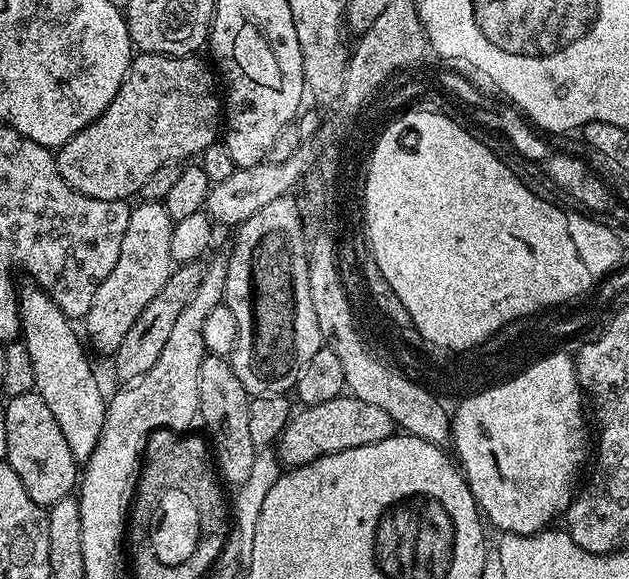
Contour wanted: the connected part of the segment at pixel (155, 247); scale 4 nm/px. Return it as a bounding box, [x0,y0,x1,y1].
[84,200,176,355]

